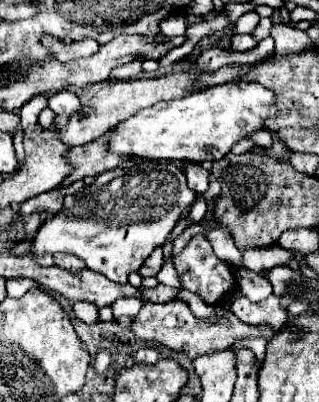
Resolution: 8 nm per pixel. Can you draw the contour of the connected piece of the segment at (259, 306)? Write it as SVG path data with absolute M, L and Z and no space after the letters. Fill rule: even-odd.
M277 295L267 297L265 301L253 303L247 297L237 297L231 305L231 313L241 319L243 323L251 325L251 327L261 327L267 325L271 327L275 333L285 325L285 321L289 319L287 309L281 307Z

